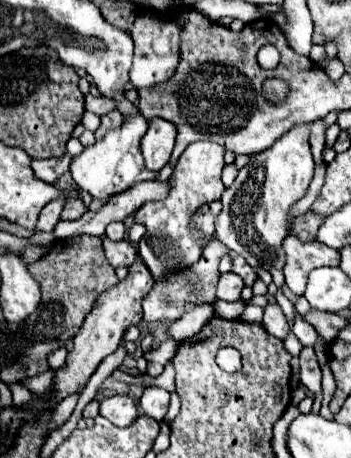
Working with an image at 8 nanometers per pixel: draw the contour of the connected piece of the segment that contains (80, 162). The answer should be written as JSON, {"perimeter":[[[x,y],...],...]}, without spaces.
{"perimeter":[[[143,114],[127,116],[119,128],[109,130],[93,146],[87,146],[77,158],[73,158],[71,168],[69,168],[77,186],[81,190],[89,192],[93,198],[107,200],[119,192],[129,190],[131,186],[135,186],[143,180],[153,180],[153,176],[157,176],[157,174],[149,172],[143,166],[143,156],[139,150],[139,140],[147,132],[147,128],[149,128],[149,120]]]}

